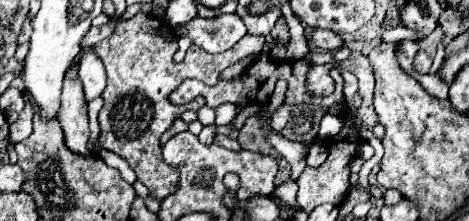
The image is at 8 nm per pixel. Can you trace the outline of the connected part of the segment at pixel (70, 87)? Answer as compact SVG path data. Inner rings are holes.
M77 66L69 70L65 76L63 94L61 94L61 110L57 120L63 128L67 148L81 156L91 156L91 150L87 146L89 142L87 100L83 94L83 84L77 76Z

